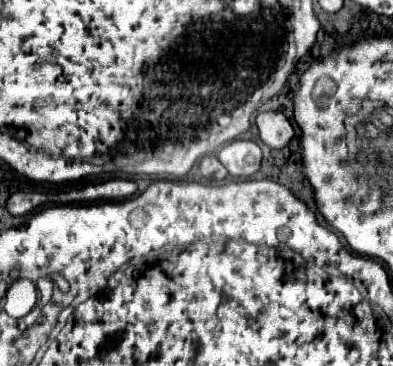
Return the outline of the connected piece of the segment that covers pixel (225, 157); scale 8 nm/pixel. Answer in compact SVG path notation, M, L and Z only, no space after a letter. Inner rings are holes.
M233 140L219 150L217 158L233 178L247 178L259 170L263 154L251 140Z

